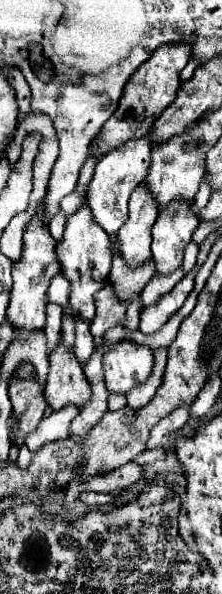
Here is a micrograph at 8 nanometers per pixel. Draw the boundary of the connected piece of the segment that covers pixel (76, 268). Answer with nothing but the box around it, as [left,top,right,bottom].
[57,201,113,321]

